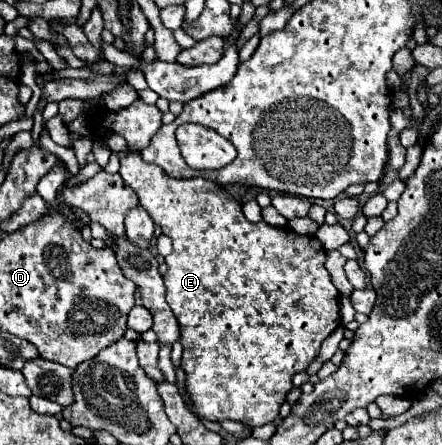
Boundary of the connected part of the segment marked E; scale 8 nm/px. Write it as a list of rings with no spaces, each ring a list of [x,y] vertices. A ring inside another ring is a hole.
[[[128,153],[122,161],[120,161],[120,175],[124,179],[126,185],[130,185],[140,203],[144,205],[144,209],[150,213],[150,217],[154,219],[156,225],[162,227],[162,233],[168,235],[172,239],[172,253],[166,257],[166,265],[168,271],[164,275],[164,285],[166,285],[166,301],[172,307],[172,313],[176,315],[178,323],[180,323],[180,341],[184,345],[184,353],[182,353],[182,369],[186,371],[186,389],[190,393],[190,397],[196,403],[198,413],[204,419],[210,421],[238,421],[244,423],[248,427],[258,427],[258,425],[266,425],[270,421],[278,419],[278,411],[282,401],[286,399],[288,391],[292,389],[292,375],[298,371],[306,371],[310,361],[318,355],[322,341],[340,325],[340,307],[338,307],[338,299],[340,293],[336,291],[336,287],[330,281],[330,275],[324,267],[324,259],[326,259],[326,251],[322,247],[322,243],[312,237],[312,235],[298,235],[294,233],[290,227],[270,227],[264,221],[260,223],[250,223],[244,213],[242,213],[242,205],[218,183],[204,179],[204,177],[192,177],[192,179],[174,179],[168,177],[158,165],[148,165],[140,159],[140,153]]]

